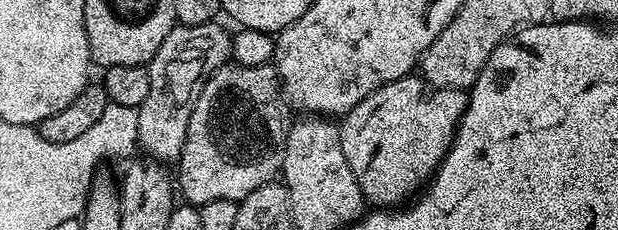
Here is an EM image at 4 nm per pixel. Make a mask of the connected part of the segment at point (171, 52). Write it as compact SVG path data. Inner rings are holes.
M214 21L190 27L174 26L173 31L167 33L163 45L159 45L153 60L147 64L151 90L147 93L147 101L143 101L143 105L137 108L137 141L146 156L157 161L180 159L187 137L187 125L191 121L191 109L195 109L195 101L199 93L203 93L203 85L214 71L218 71L231 59L233 41L230 32L225 32L219 24Z

